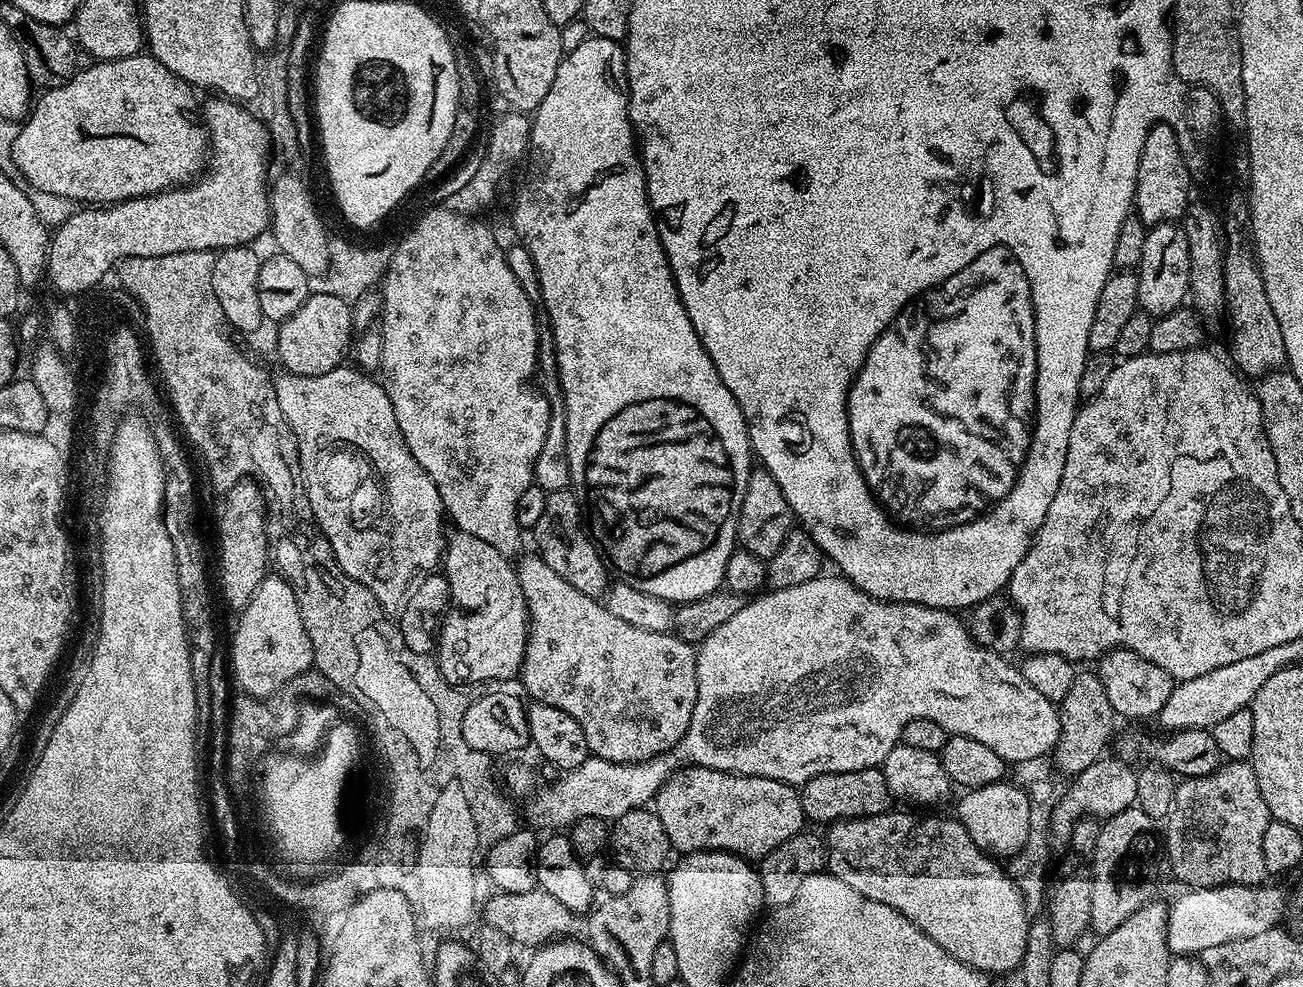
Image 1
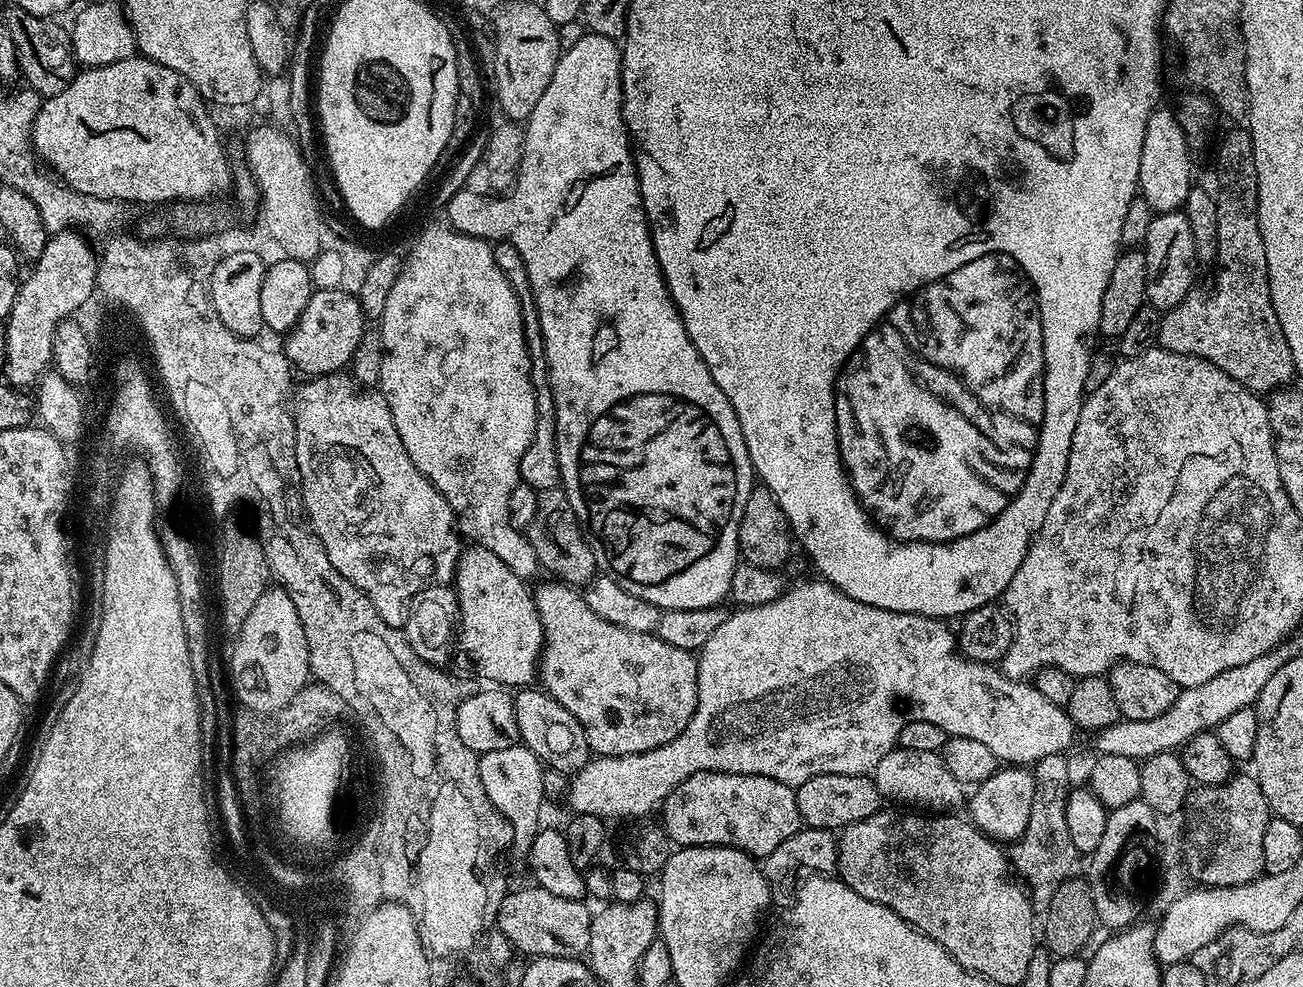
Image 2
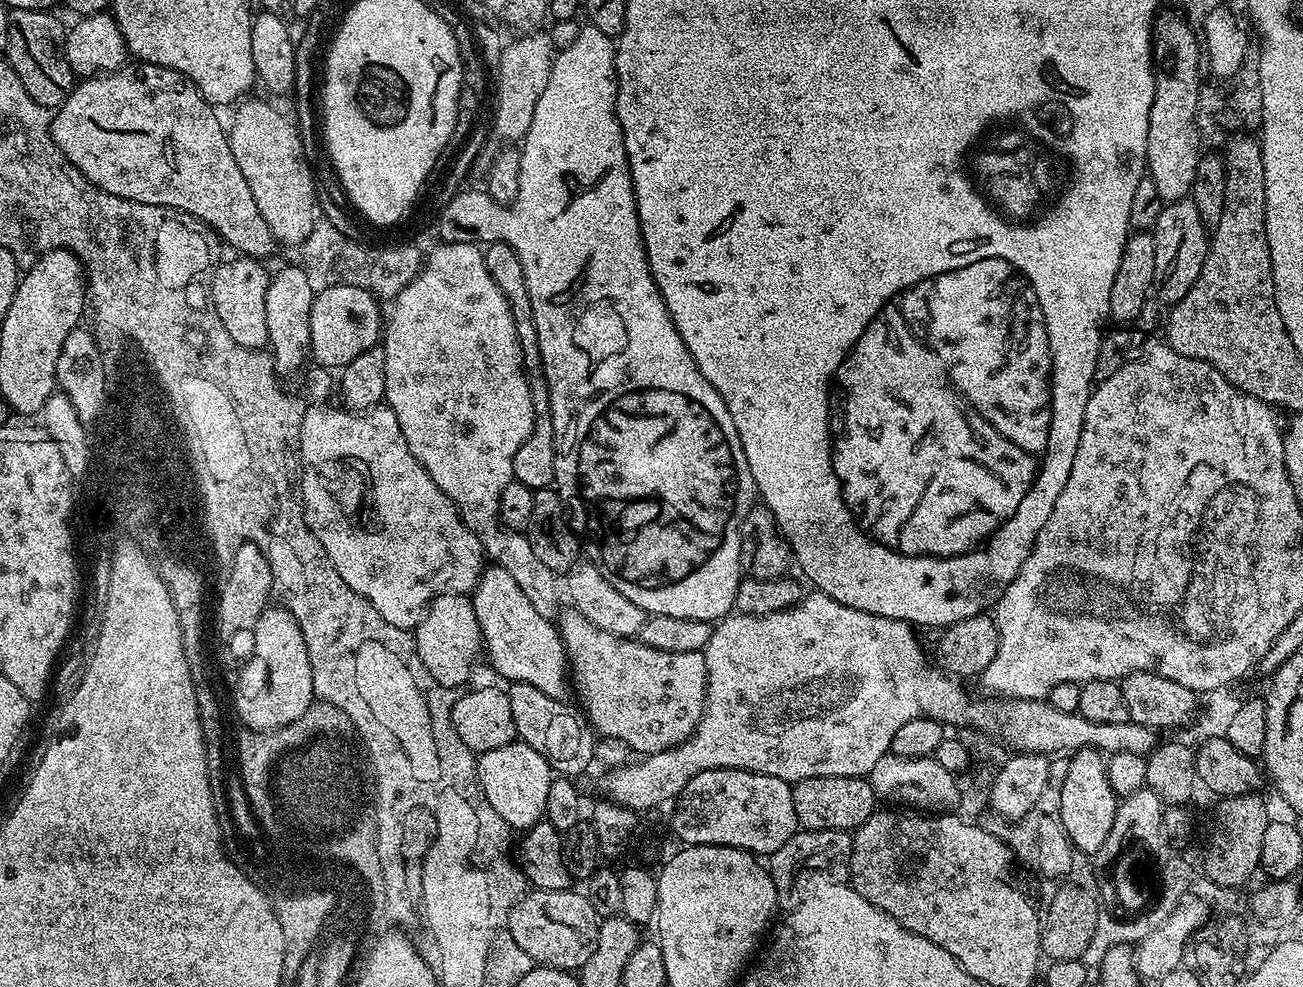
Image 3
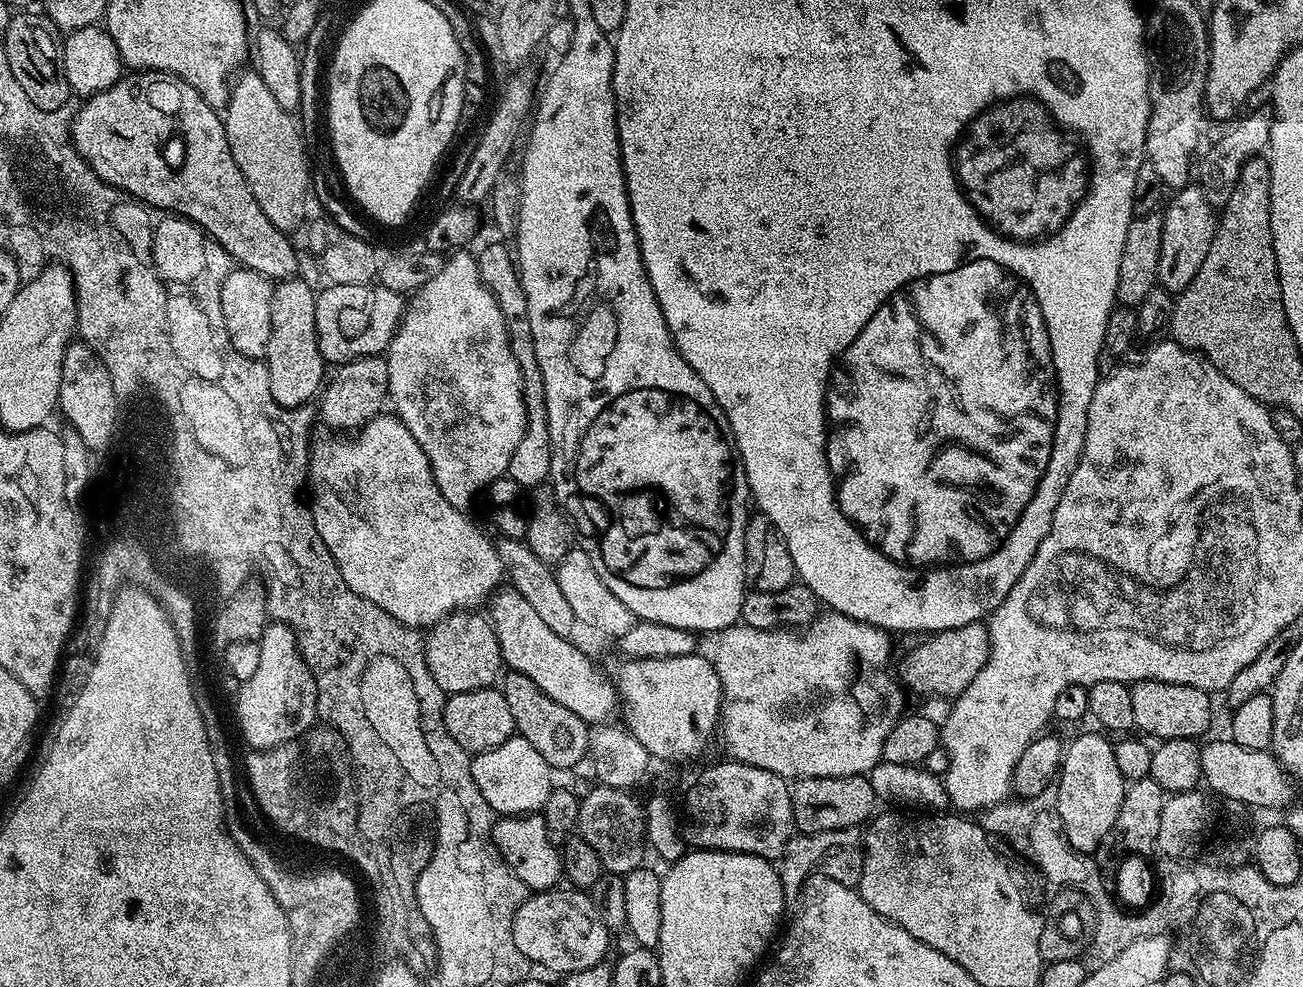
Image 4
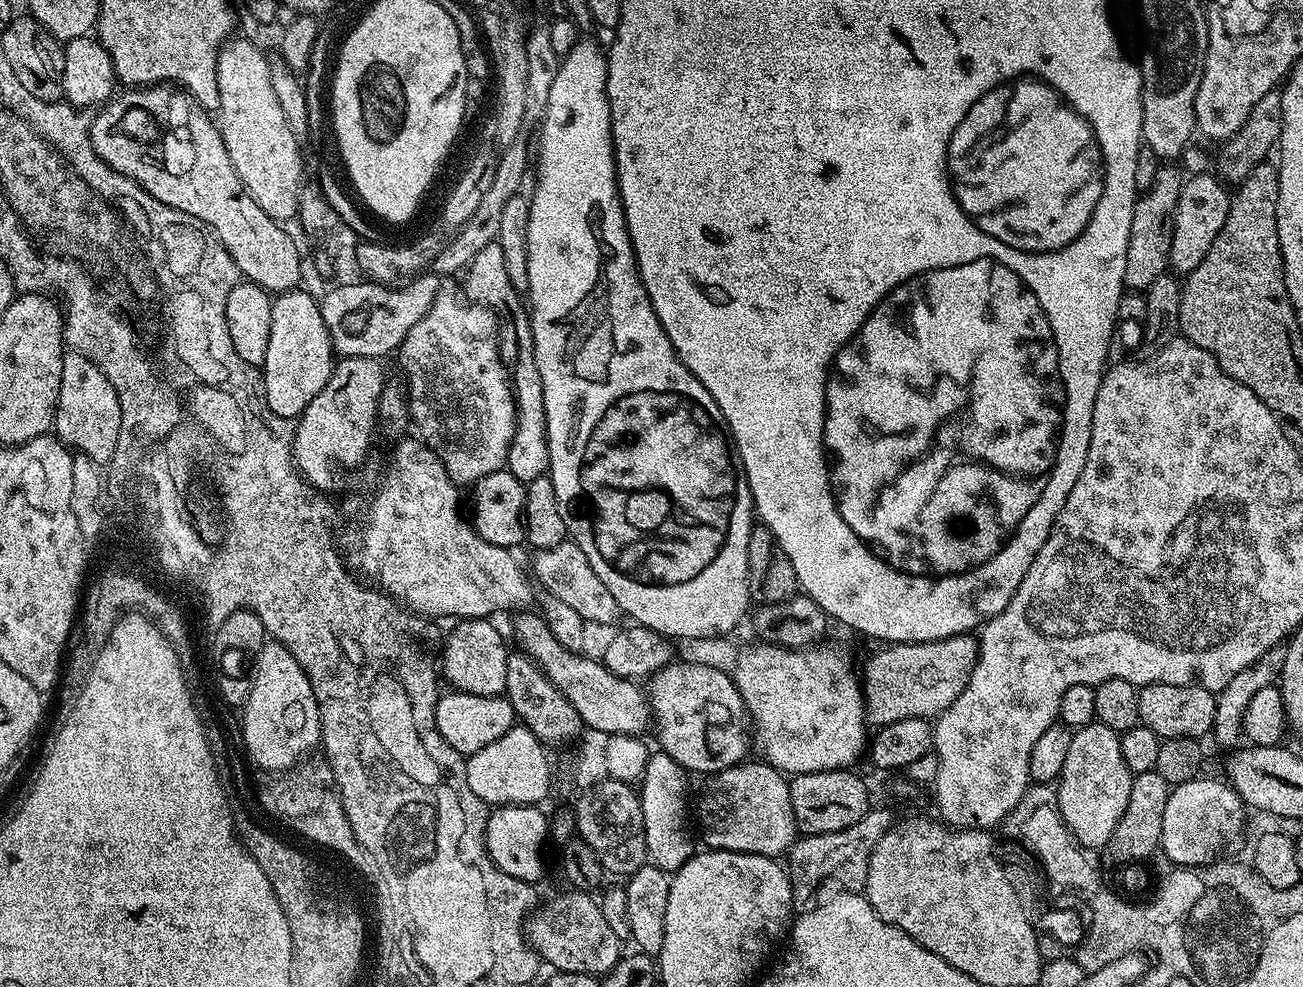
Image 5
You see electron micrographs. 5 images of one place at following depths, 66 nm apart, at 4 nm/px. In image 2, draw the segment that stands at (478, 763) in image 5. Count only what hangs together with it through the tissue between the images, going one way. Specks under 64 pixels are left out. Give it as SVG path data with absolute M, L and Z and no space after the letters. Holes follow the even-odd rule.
M523 743L510 746L506 750L490 750L479 757L480 776L486 782L500 780L494 788L494 803L500 813L512 823L511 855L516 855L520 862L527 861L528 851L536 835L540 833L540 807L546 804L543 794L543 772L545 765L540 763L529 748ZM504 780L524 780L521 784L507 784Z

